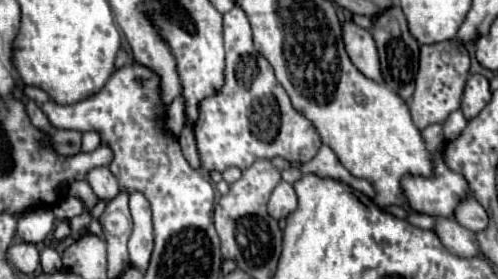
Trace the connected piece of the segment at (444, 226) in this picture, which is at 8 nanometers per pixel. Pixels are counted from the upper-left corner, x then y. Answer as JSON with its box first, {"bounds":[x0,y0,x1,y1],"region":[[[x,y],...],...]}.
{"bounds":[433,217,479,257],"region":[[[435,217],[433,231],[441,239],[441,243],[455,255],[465,255],[465,257],[479,255],[477,237],[475,237],[475,249],[473,249],[473,231],[461,227],[453,217]]]}

